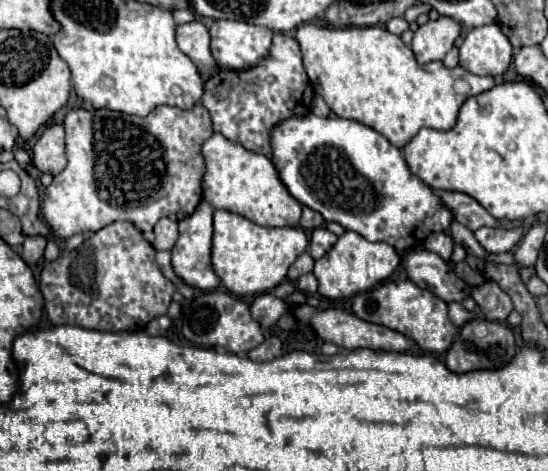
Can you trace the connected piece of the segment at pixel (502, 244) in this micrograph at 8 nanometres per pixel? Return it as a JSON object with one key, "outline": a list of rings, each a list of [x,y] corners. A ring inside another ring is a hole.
{"outline":[[[481,227],[481,229],[475,231],[475,239],[489,253],[507,253],[507,251],[511,251],[519,243],[521,235],[523,235],[521,227],[517,227],[513,231],[493,229],[493,227]]]}

